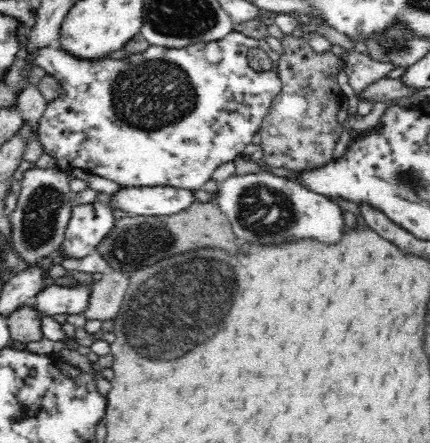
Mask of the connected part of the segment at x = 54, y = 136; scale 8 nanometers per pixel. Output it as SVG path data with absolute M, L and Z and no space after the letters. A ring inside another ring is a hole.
M234 31L216 42L198 42L186 48L150 45L143 53L124 59L80 60L58 47L38 47L31 52L34 68L56 78L65 94L49 104L40 120L37 138L45 154L56 160L62 172L83 168L126 188L153 186L198 190L212 172L240 157L253 136L262 128L272 102L283 88L279 76L279 54L268 41ZM260 48L271 58L272 68L258 72L250 67L248 52Z

